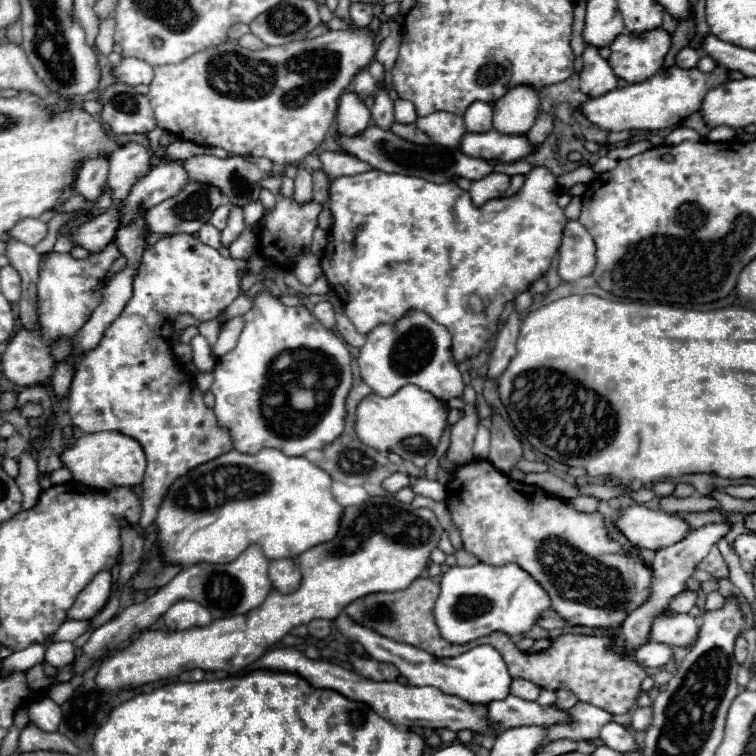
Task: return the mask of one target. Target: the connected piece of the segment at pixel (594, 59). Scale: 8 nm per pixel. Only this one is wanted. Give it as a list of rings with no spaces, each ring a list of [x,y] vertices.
[[[586,44],[583,52],[583,62],[587,64],[587,70],[583,66],[581,70],[581,92],[585,92],[589,98],[603,96],[617,88],[617,76],[609,62],[601,58],[599,50],[595,46]]]

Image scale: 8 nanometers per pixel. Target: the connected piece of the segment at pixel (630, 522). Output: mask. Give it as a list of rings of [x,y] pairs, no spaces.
[[[643,504],[619,510],[615,526],[639,550],[661,550],[679,542],[689,532],[689,526],[677,516],[663,510],[649,510]]]

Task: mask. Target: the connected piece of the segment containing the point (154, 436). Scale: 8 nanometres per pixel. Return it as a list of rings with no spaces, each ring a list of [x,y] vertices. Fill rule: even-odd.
[[[171,234],[145,250],[133,280],[133,296],[121,316],[105,330],[97,348],[75,354],[73,340],[67,336],[57,338],[51,346],[51,356],[57,364],[69,362],[73,366],[73,380],[69,386],[69,416],[73,424],[85,434],[115,430],[135,438],[143,446],[147,456],[147,470],[143,478],[143,514],[139,520],[143,528],[153,524],[161,502],[177,478],[231,450],[229,432],[217,426],[213,410],[203,404],[203,394],[199,392],[195,378],[173,358],[169,338],[173,334],[173,320],[177,314],[191,314],[193,318],[207,320],[217,318],[219,312],[223,312],[241,294],[239,282],[245,270],[247,260],[235,260],[203,244],[191,234]]]

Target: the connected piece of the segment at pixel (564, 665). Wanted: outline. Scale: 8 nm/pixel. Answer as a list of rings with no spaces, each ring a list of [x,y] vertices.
[[[493,632],[489,636],[477,638],[471,646],[491,644],[505,660],[509,674],[513,678],[525,678],[545,690],[571,690],[581,702],[593,704],[603,708],[611,714],[625,714],[635,704],[637,694],[641,692],[641,682],[645,680],[647,672],[643,666],[633,662],[629,656],[619,654],[613,648],[611,636],[581,636],[581,634],[563,634],[553,640],[551,648],[537,654],[521,652],[513,640],[503,632]]]

